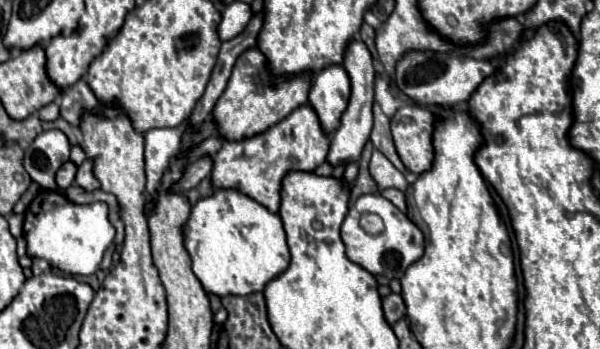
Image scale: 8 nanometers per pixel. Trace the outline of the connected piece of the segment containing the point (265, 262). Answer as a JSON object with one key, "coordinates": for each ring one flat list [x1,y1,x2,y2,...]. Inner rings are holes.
{"coordinates":[[219,189,211,197,201,199,193,209,191,217,183,229,185,247,193,259,193,271,203,283,207,293,215,293,219,297,225,295,247,295,263,291,265,285,275,279,289,265,289,249,285,241,285,231,279,215,267,211,263,205,245,197,233,189]]}

